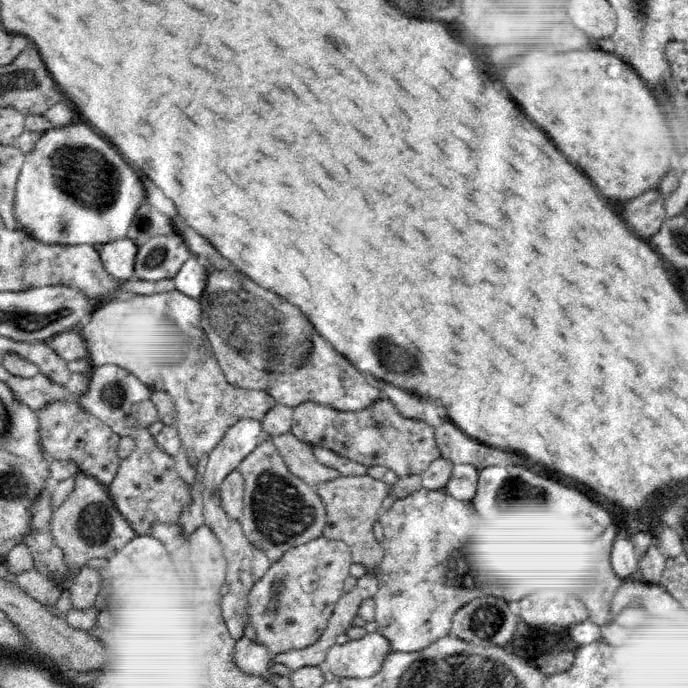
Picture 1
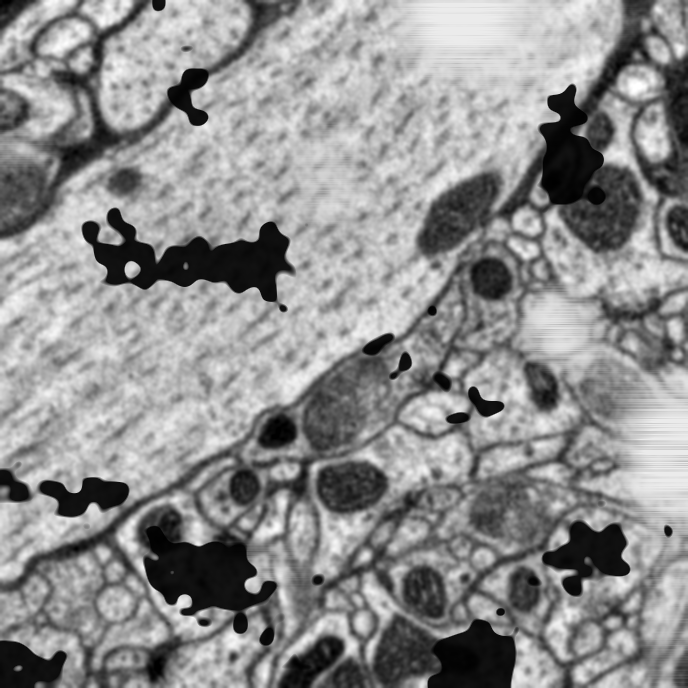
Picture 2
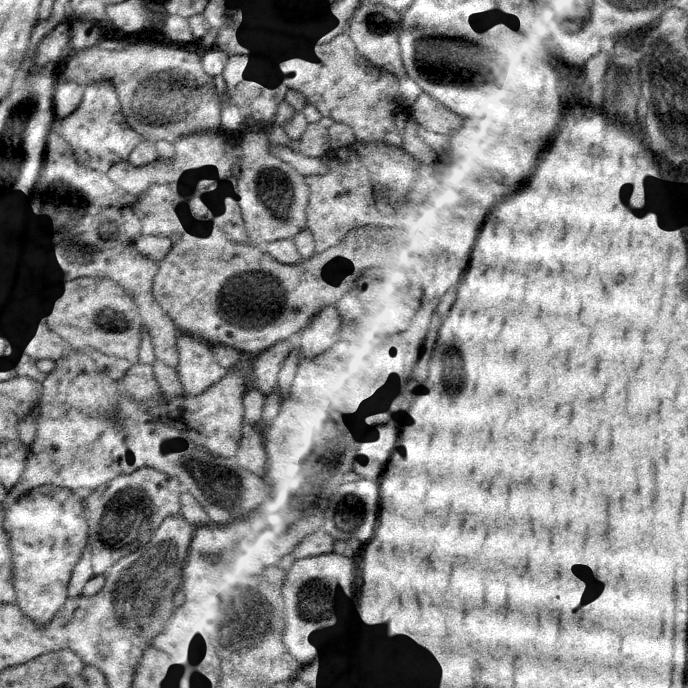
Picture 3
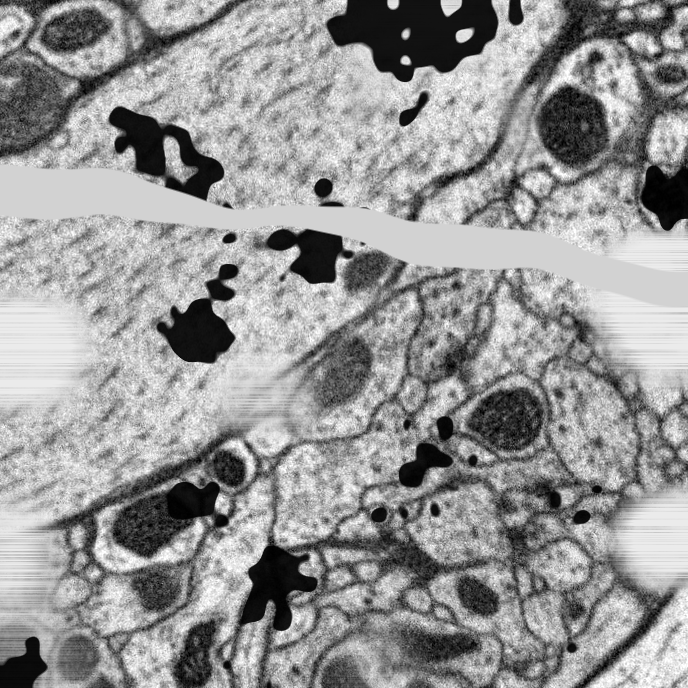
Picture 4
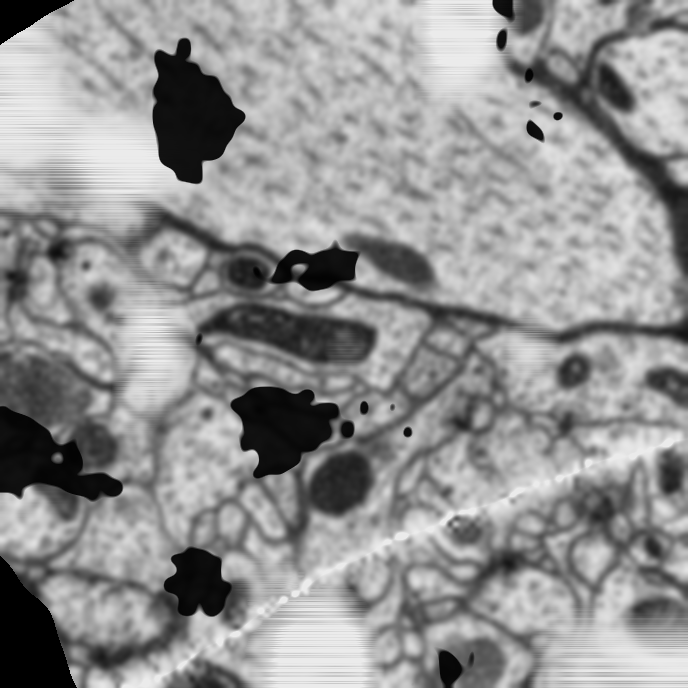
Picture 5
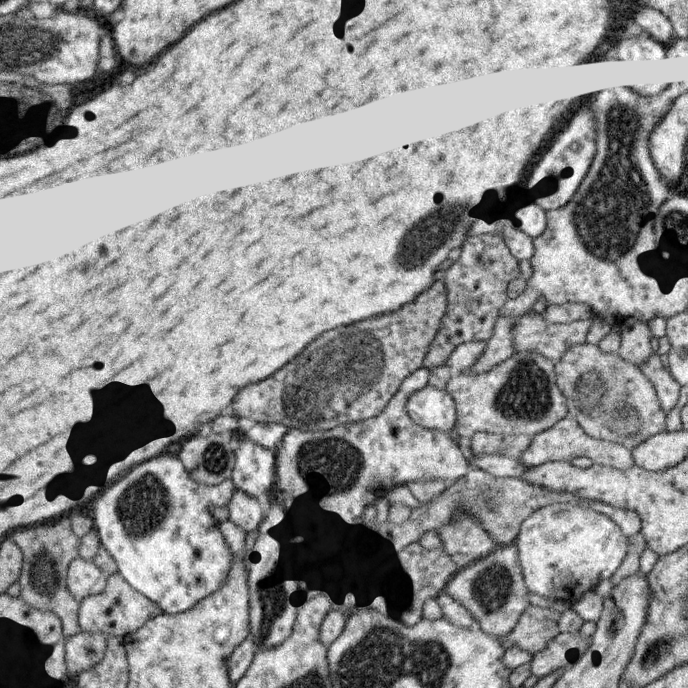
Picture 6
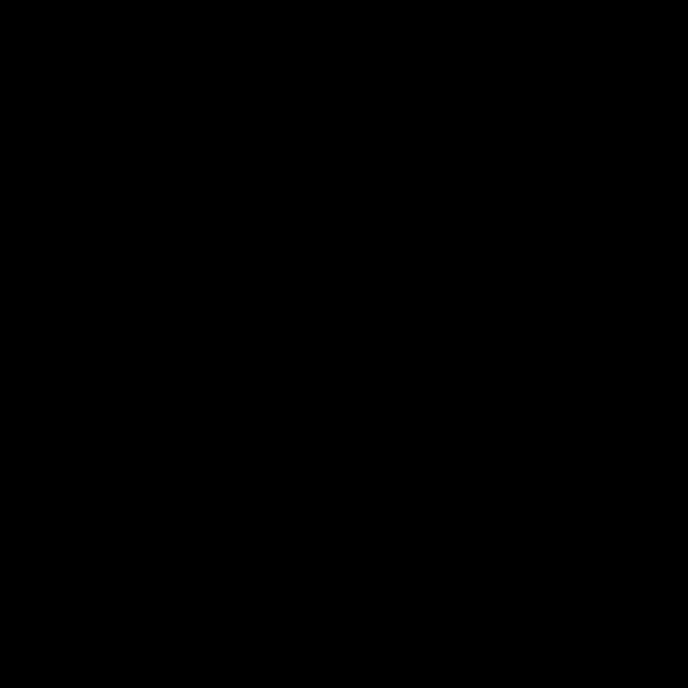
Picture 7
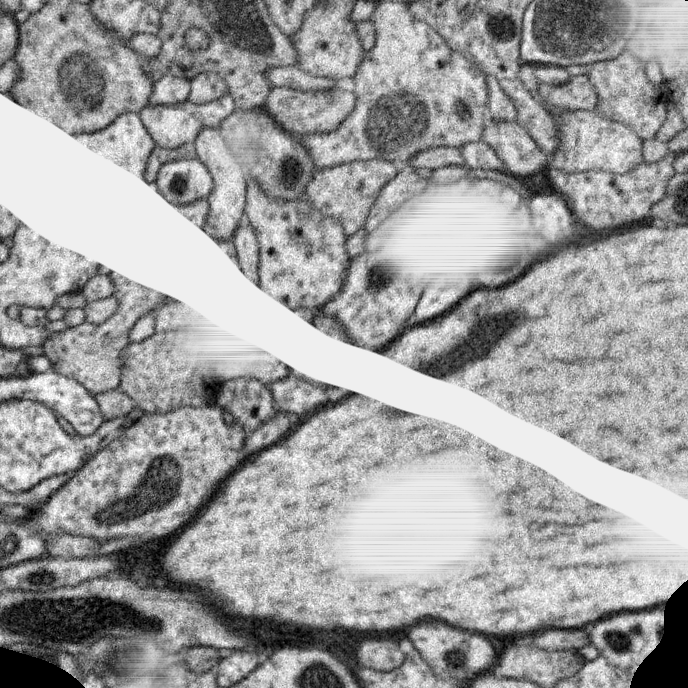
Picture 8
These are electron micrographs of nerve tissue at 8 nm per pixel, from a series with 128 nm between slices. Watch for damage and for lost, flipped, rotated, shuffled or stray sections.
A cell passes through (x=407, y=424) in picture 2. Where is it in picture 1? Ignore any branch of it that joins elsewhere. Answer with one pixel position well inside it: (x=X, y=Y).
(x=237, y=440)

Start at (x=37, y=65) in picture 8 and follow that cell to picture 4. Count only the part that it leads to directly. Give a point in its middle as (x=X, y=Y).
(x=652, y=455)

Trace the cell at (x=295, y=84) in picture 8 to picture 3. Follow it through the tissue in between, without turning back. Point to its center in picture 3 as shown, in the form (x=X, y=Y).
(x=197, y=370)

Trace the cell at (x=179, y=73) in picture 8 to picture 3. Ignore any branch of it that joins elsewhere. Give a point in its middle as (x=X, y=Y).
(x=105, y=249)

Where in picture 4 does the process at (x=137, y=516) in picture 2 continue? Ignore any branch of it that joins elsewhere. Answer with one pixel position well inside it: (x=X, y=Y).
(x=158, y=528)

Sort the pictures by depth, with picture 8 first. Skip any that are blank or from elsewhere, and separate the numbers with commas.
8, 5, 3, 4, 1, 6, 2

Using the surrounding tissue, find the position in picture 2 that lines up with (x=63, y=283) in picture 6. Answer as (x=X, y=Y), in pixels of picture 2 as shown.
(x=63, y=301)

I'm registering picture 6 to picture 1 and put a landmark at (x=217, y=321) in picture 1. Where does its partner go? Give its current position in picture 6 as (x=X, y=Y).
(x=318, y=410)

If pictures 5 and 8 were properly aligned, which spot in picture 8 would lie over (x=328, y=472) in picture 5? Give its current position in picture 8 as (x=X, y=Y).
(x=302, y=165)

